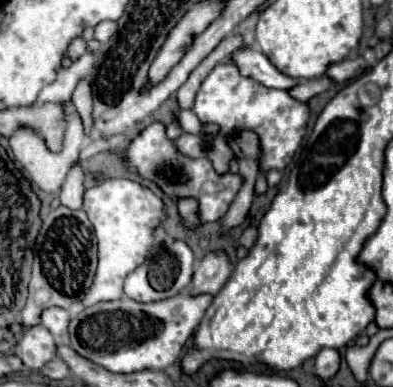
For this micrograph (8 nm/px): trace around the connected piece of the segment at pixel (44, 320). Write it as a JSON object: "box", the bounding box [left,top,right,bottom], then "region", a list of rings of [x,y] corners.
{"box":[41,308,69,338],"region":[[[49,308],[45,310],[45,314],[41,314],[41,324],[59,338],[67,336],[67,328],[69,328],[69,312],[63,308]]]}

